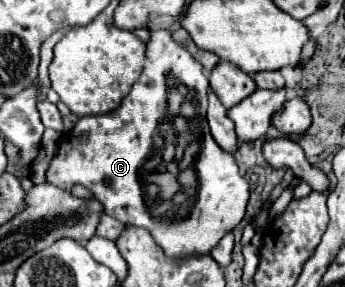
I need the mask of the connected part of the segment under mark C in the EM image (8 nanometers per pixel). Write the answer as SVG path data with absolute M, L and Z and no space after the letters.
M167 30L151 32L151 40L147 42L147 58L145 58L145 68L141 72L141 78L133 84L131 92L121 102L119 110L113 110L113 114L103 114L103 116L97 116L97 118L79 118L79 122L73 126L73 130L63 134L63 138L59 142L59 152L51 160L51 166L47 170L47 182L49 184L55 184L55 186L61 186L63 190L71 190L73 184L81 184L81 186L89 188L93 192L93 196L103 202L107 216L113 216L119 222L125 222L127 226L137 226L137 228L149 230L149 234L155 238L155 242L165 250L165 254L169 258L189 258L189 256L211 254L211 250L219 244L219 240L227 232L231 232L243 220L245 206L247 206L247 200L249 200L249 184L241 176L233 154L221 150L217 146L217 142L213 142L213 136L211 136L209 126L205 122L207 94L209 94L209 80L203 74L201 64L195 62L191 58L191 54L183 46L179 46L177 42L173 42L171 32L167 32Z

